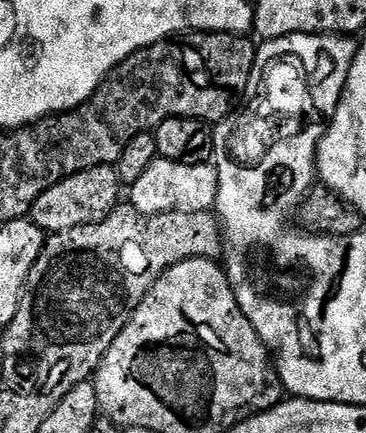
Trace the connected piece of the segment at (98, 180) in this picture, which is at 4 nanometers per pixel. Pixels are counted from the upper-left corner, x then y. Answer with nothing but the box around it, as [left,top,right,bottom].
[30,165,122,232]

